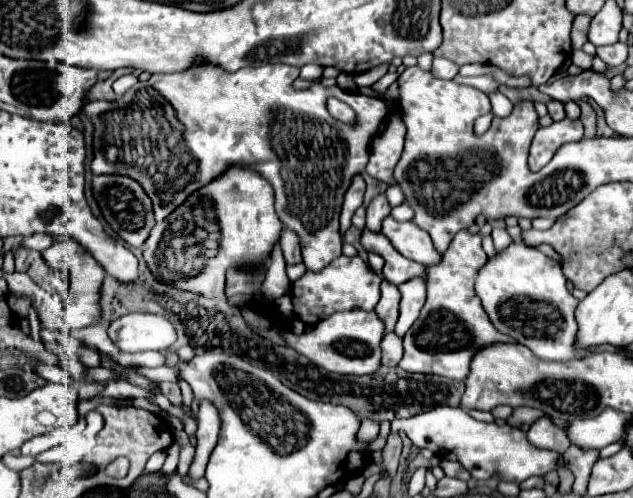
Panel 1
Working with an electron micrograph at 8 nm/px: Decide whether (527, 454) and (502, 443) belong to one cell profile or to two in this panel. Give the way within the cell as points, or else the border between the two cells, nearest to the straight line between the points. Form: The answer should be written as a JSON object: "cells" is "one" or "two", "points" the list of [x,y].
{"cells":"one","points":[[515,451]]}

